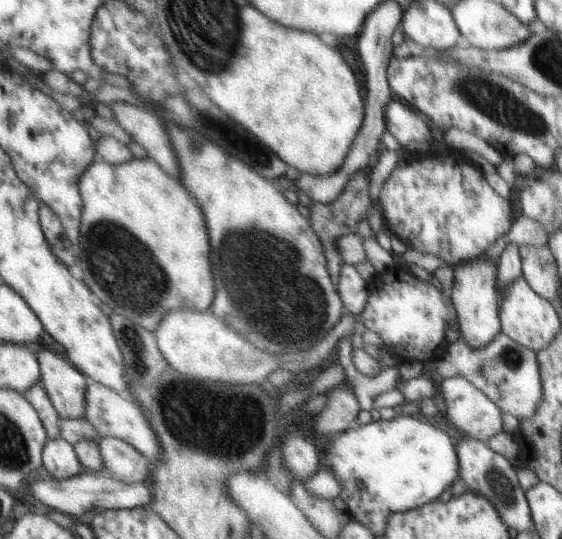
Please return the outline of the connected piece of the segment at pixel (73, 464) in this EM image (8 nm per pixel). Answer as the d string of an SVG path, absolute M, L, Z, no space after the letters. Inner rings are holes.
M64 437L50 439L45 448L45 468L60 480L68 480L81 474L84 463L76 446Z

